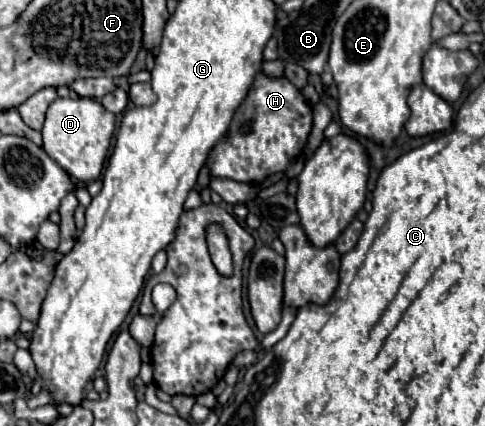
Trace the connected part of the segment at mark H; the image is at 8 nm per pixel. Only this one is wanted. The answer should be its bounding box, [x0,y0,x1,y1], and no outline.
[207,72,313,184]

